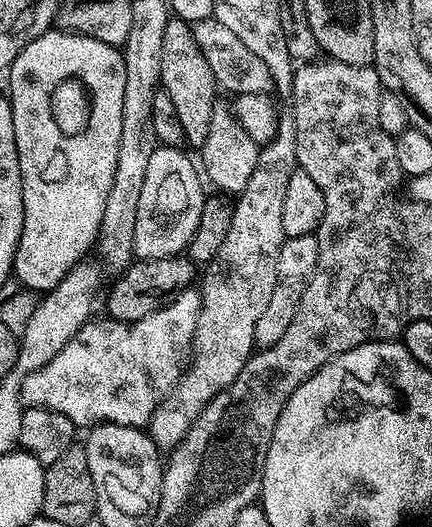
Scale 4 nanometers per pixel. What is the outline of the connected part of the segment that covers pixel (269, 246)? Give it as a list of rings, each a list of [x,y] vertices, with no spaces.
[[[290,107],[280,108],[278,119],[277,129],[271,136],[271,140],[260,148],[257,167],[253,167],[253,175],[249,178],[249,183],[245,183],[245,187],[234,198],[235,210],[233,208],[230,210],[225,239],[215,258],[210,265],[206,266],[207,275],[203,279],[203,285],[201,284],[203,307],[199,312],[199,322],[195,332],[193,358],[179,385],[151,420],[149,432],[160,450],[170,451],[179,444],[191,424],[197,419],[197,415],[201,415],[203,408],[221,391],[225,391],[229,383],[237,379],[237,375],[241,375],[241,367],[245,367],[252,353],[256,352],[257,319],[261,319],[265,306],[269,304],[269,298],[273,295],[273,287],[277,287],[277,259],[281,259],[281,247],[285,240],[281,227],[285,187],[299,164],[295,110]]]

